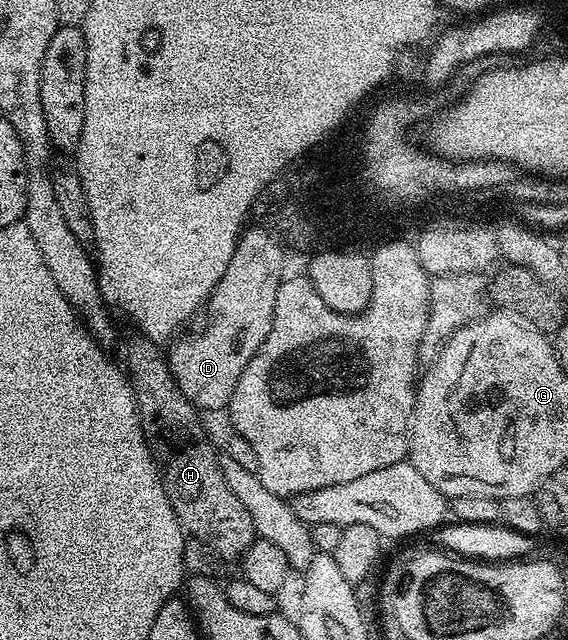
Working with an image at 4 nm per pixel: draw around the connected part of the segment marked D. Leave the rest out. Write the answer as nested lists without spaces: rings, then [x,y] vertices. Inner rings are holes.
[[[240,232],[239,241],[233,251],[233,259],[229,259],[229,267],[225,275],[217,283],[217,287],[207,298],[205,313],[211,318],[200,333],[191,333],[188,337],[180,336],[175,346],[169,349],[169,364],[171,374],[175,376],[177,387],[189,399],[196,410],[223,409],[231,403],[233,387],[237,387],[237,379],[241,379],[241,371],[253,359],[253,355],[265,343],[265,335],[269,335],[269,327],[275,318],[277,303],[277,287],[283,280],[279,271],[279,250],[272,244],[270,237],[263,233]]]

